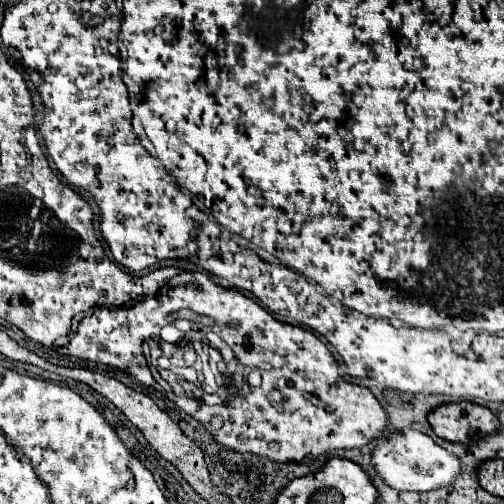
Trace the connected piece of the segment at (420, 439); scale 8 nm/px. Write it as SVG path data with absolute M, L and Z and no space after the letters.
M415 429L393 431L387 435L387 441L377 445L371 451L371 465L379 473L385 485L397 491L431 491L437 487L447 487L453 483L455 475L461 473L461 461L449 453L447 449L439 447L429 439L425 433Z

